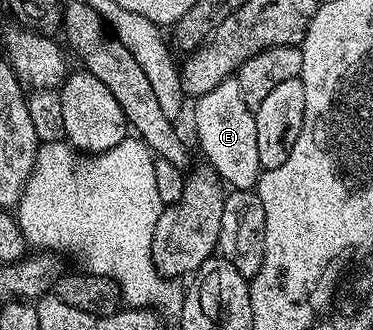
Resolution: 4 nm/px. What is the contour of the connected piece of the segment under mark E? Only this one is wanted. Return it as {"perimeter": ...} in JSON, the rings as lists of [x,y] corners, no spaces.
{"perimeter":[[[227,78],[205,95],[196,100],[195,129],[197,139],[207,155],[206,160],[218,174],[220,180],[234,189],[252,189],[258,184],[261,172],[258,158],[257,127],[254,112],[248,107],[241,95],[239,82],[236,78]]]}

